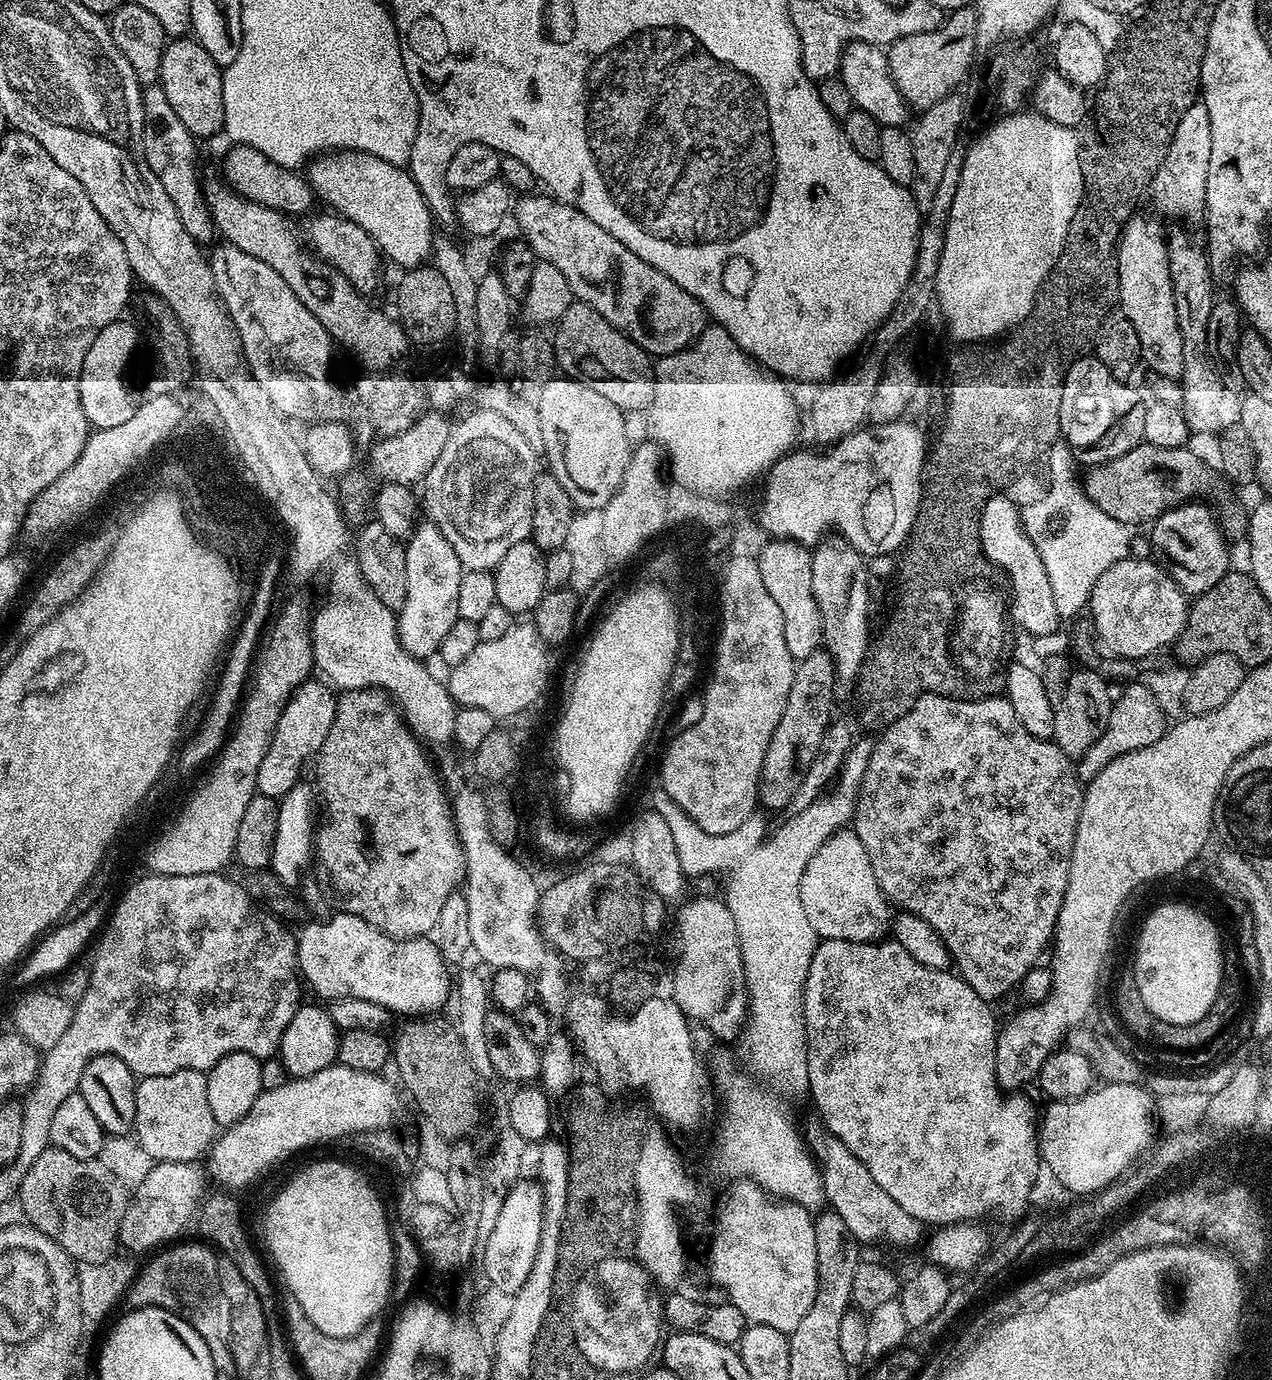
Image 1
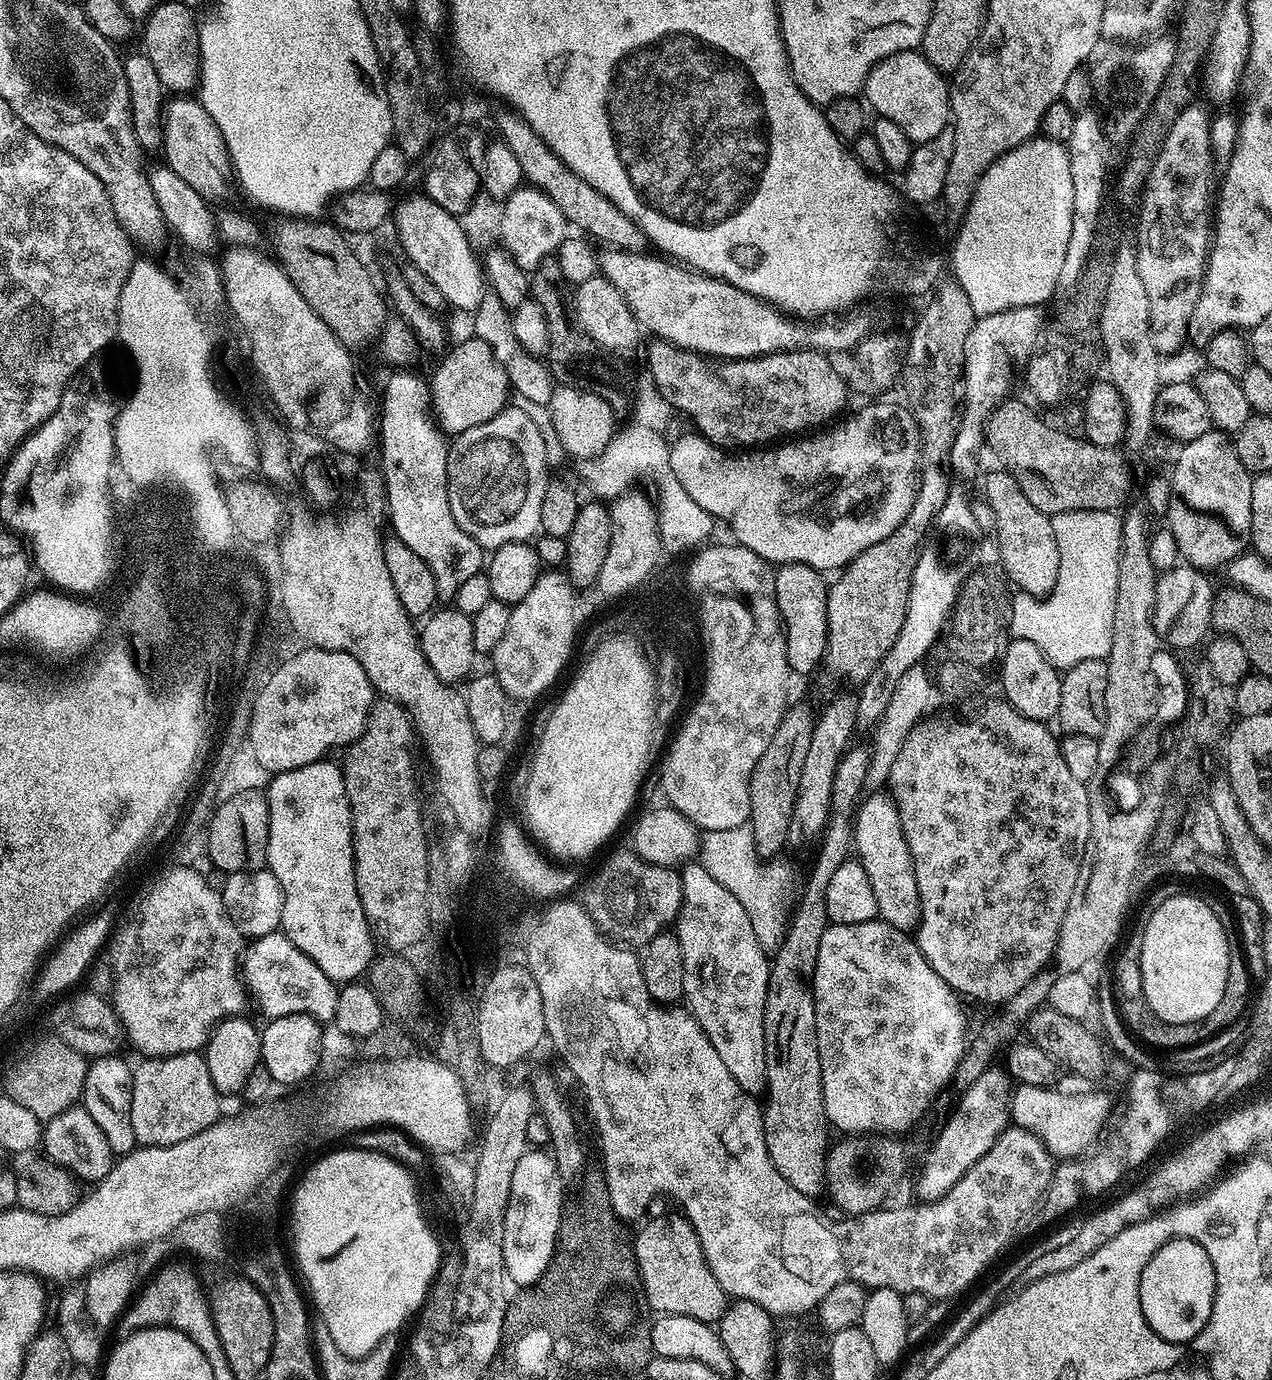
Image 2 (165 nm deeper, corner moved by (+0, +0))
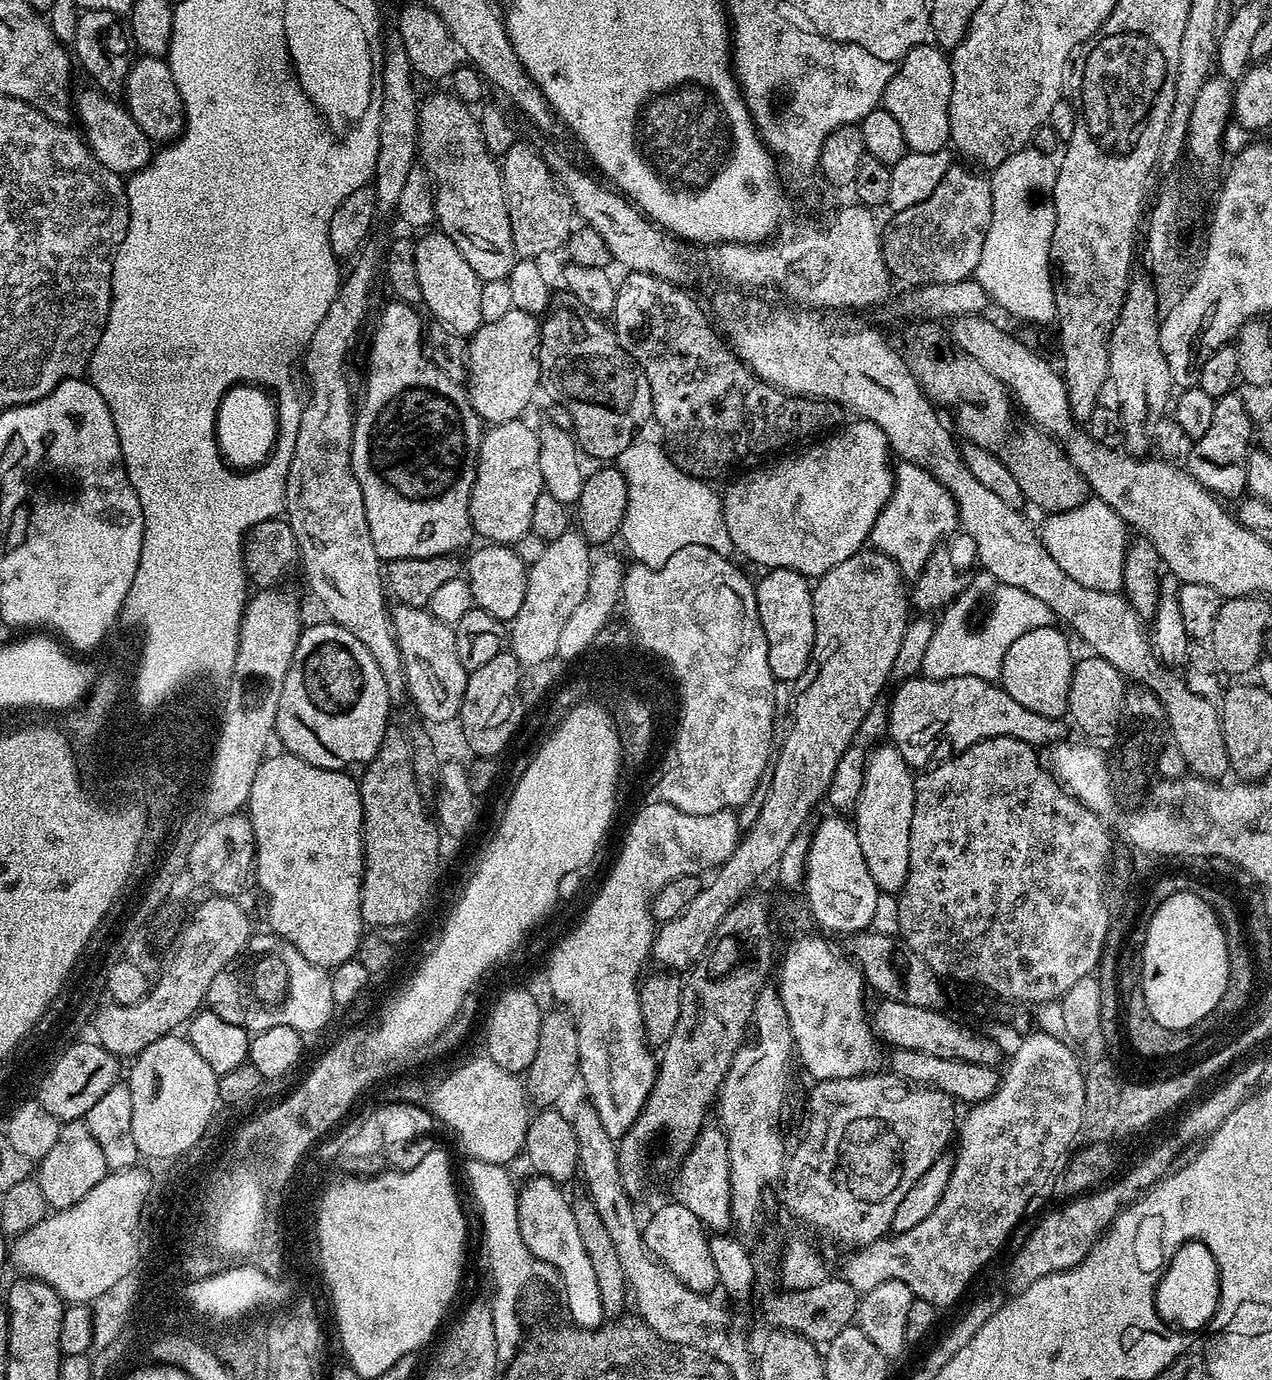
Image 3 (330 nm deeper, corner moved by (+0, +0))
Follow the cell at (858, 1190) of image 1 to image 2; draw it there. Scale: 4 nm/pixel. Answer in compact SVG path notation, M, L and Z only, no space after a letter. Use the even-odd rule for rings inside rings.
M692 862L680 872L681 902L686 902L686 914L683 914L682 932L675 932L682 936L682 970L684 971L684 994L687 1011L692 1013L700 1029L710 1038L710 1046L718 1050L718 1058L722 1058L726 1070L734 1074L734 1082L742 1086L742 1090L749 1096L759 1097L765 1091L766 1078L766 1042L764 1041L764 1007L768 993L768 969L770 967L769 953L760 945L758 938L754 938L754 926L750 926L750 914L710 874L703 864Z

